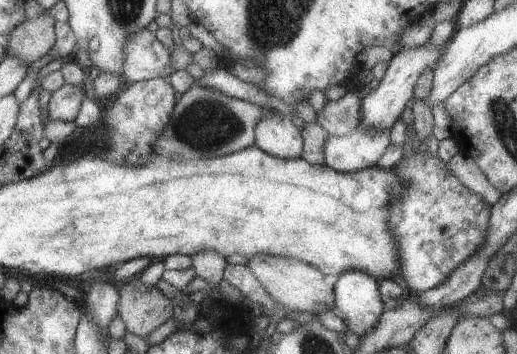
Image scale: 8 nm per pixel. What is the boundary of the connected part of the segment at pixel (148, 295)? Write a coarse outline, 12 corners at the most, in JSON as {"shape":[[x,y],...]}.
{"shape":[[139,276],[120,284],[117,313],[146,338],[175,304]]}

